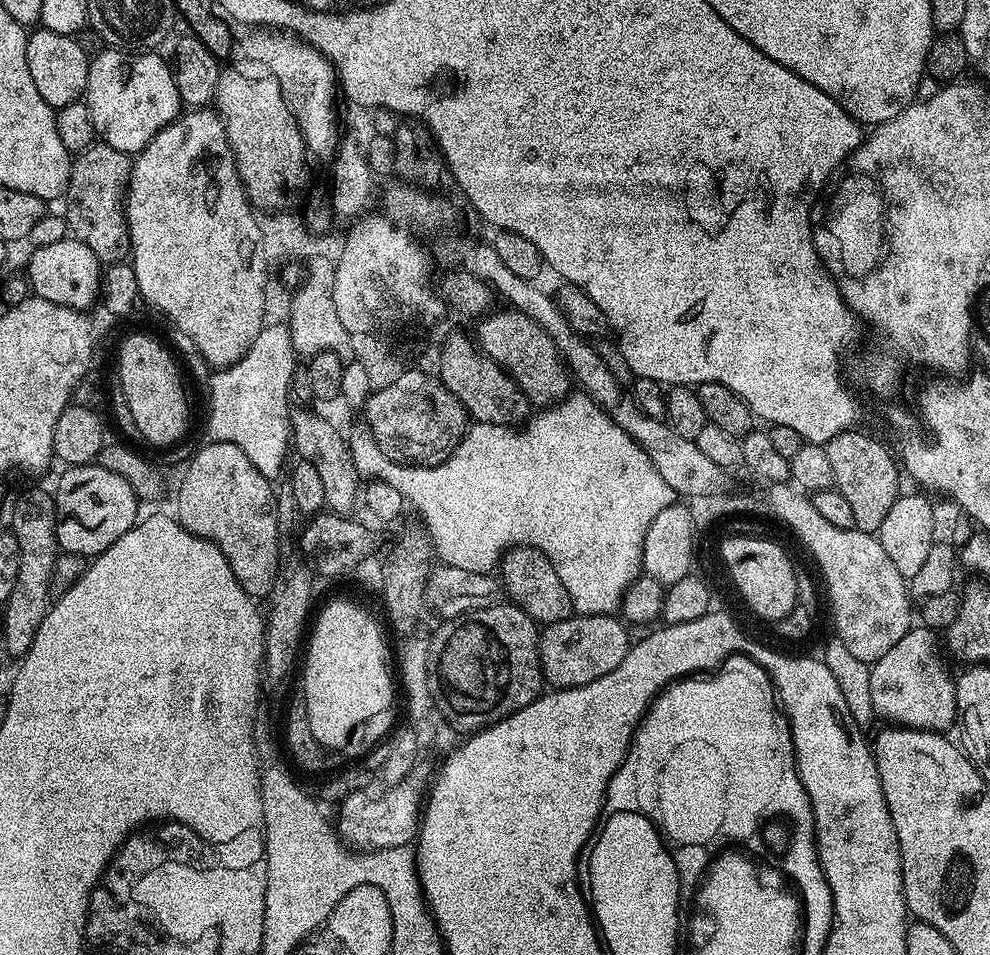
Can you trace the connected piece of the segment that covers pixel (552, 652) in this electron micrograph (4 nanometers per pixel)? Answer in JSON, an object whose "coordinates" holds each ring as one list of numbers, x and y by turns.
{"coordinates":[[574,614,570,619,547,625,539,643,540,668,555,689,577,688,608,674,622,662,630,647,627,625,615,615]]}

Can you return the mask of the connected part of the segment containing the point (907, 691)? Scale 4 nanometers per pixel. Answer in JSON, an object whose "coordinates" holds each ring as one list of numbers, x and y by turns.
{"coordinates":[[914,626,902,636,897,645,892,646,878,662,871,665,870,696,877,717,884,717,888,719,885,721,899,727,926,729,933,732,947,731,951,724,953,727,957,719,956,683,942,658,944,652,936,636,937,633,933,629]]}

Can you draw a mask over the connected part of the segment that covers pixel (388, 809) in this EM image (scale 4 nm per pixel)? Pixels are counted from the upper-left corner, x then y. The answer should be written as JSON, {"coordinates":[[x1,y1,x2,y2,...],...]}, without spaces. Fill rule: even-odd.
{"coordinates":[[415,772,408,783,401,784,387,800,371,808,361,795,352,796,344,806,343,819,338,826,348,839,346,845,356,850,375,850,377,848,402,848,411,845,416,839,420,827,420,817,426,799,426,785,430,777,425,772]]}

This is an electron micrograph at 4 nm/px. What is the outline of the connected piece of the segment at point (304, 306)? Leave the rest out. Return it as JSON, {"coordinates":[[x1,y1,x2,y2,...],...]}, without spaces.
{"coordinates":[[314,257,309,259,307,266,308,272,305,271,304,279,297,287,299,290,290,304,288,325,294,351,304,358,311,357,314,353,328,351,337,352,343,356,349,355,348,331,338,318,338,310,334,310,335,263,328,258]]}

